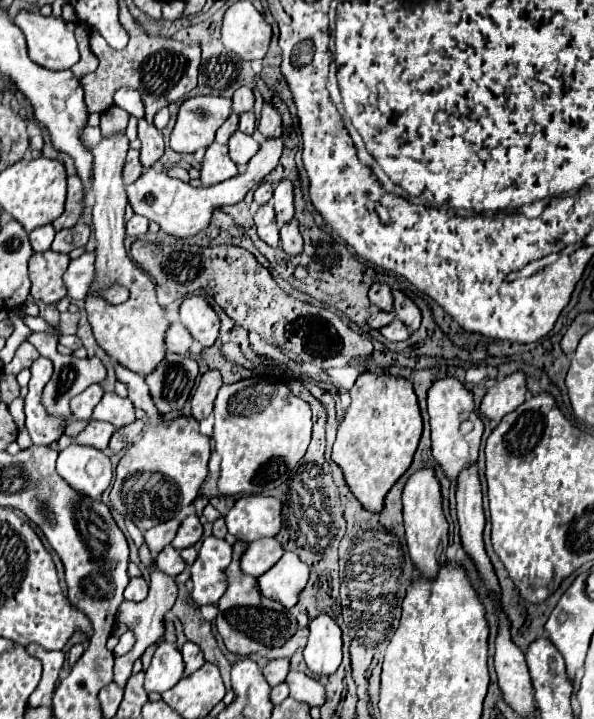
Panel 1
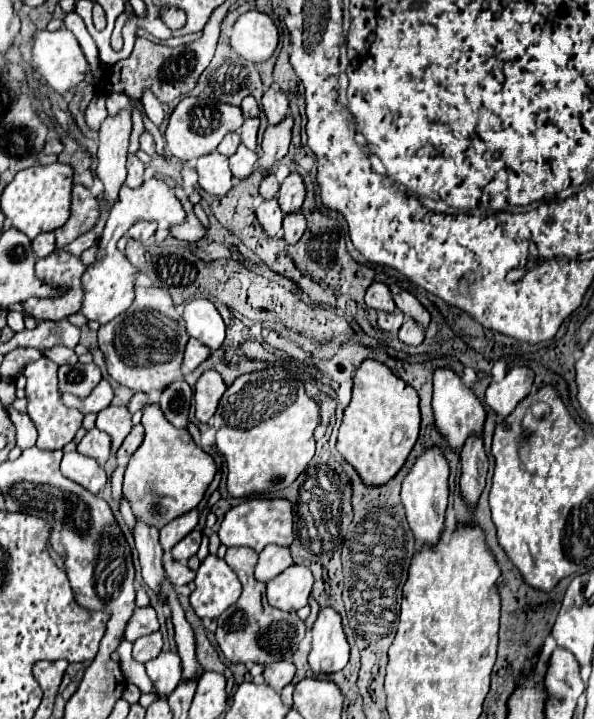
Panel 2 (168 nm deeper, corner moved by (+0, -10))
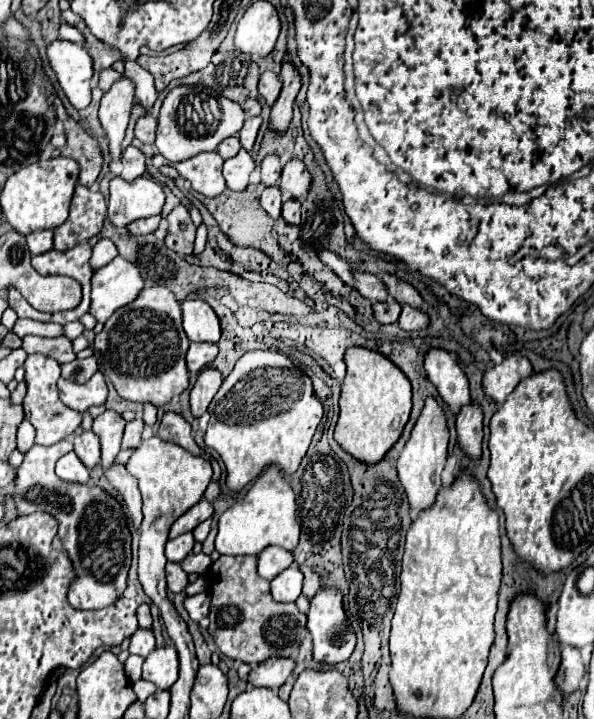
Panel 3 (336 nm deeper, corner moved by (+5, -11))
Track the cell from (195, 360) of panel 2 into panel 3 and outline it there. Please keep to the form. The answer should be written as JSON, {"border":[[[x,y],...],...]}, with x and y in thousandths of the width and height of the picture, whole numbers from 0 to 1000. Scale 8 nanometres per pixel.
{"border":[[[322,476],[315,487],[315,515],[318,517],[335,517],[348,506],[355,506],[365,495],[365,478],[352,476]]]}

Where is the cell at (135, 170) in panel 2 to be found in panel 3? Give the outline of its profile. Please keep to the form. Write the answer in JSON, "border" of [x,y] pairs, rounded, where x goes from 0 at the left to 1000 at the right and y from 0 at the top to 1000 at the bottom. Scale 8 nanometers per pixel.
{"border":[[[214,203],[207,209],[204,225],[207,225],[207,239],[204,239],[207,250],[224,253],[227,248],[241,245],[241,239],[244,239],[244,214],[237,209],[231,209],[224,203]]]}

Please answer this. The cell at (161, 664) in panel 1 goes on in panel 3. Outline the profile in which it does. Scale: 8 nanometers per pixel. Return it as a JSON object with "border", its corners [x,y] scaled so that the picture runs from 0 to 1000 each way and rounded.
{"border":[[[274,898],[261,901],[241,924],[241,946],[258,949],[271,960],[285,960],[301,935],[301,921],[298,921],[298,904],[295,898]]]}

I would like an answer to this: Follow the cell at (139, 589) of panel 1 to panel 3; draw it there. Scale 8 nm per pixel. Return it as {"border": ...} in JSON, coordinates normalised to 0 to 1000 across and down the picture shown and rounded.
{"border":[[[231,873],[231,879],[217,887],[217,907],[247,912],[261,901],[261,885],[254,873]]]}

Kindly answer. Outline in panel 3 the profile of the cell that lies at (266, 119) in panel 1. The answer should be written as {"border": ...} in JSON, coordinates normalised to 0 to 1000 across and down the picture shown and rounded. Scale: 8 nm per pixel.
{"border":[[[460,100],[439,103],[436,131],[439,131],[439,136],[443,136],[453,147],[463,145],[463,139],[470,136],[470,128],[473,128],[473,111],[470,111],[470,106],[463,106]]]}

